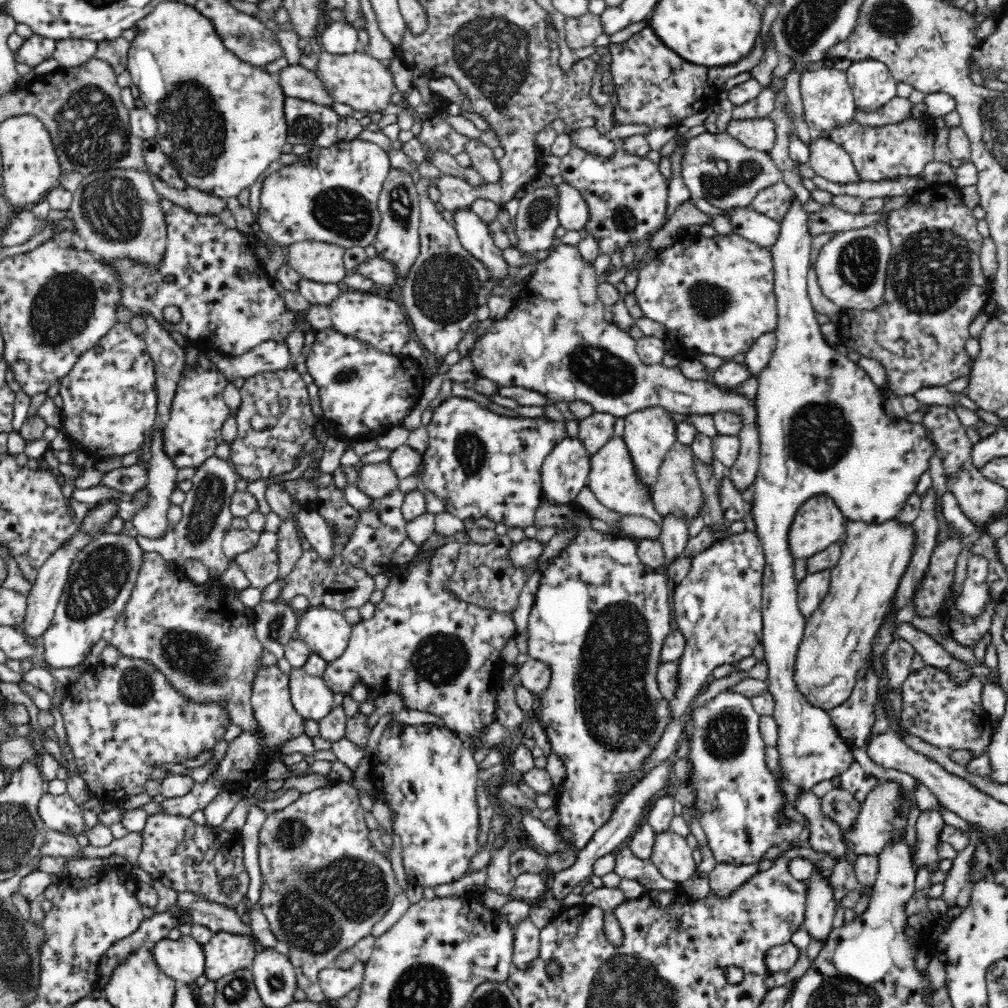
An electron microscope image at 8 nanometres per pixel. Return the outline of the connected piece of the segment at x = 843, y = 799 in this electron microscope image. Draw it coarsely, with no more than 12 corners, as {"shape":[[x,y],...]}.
{"shape":[[841,786],[820,798],[822,815],[843,833],[855,827],[860,801]]}

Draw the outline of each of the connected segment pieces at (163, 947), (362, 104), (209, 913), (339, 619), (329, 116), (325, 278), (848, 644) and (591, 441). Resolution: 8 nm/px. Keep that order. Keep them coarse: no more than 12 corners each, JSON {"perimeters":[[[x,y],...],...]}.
{"perimeters":[[[191,935],[156,943],[154,961],[177,984],[206,972]],[[358,49],[320,52],[312,71],[334,102],[381,112],[389,64]],[[182,892],[178,905],[188,909],[192,924],[212,933],[252,935],[234,907],[209,904]],[[309,607],[296,637],[333,663],[353,625],[337,610]],[[286,97],[287,142],[332,146],[339,116]],[[294,242],[288,264],[324,284],[346,276],[344,249],[328,242]],[[897,516],[847,521],[794,671],[824,709],[851,696],[914,556]],[[594,414],[579,421],[590,456],[614,437],[616,418]]]}

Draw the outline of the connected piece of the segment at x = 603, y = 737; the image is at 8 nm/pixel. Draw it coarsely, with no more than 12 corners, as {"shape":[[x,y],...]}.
{"shape":[[544,493],[571,544],[526,622],[536,715],[582,848],[670,701],[668,580],[637,540]]}

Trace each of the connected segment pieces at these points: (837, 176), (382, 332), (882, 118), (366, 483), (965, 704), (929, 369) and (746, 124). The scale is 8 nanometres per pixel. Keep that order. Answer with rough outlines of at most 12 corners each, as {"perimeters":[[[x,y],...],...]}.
{"perimeters":[[[813,134],[807,165],[845,186],[858,181],[850,155]],[[363,291],[330,305],[334,330],[399,354],[413,331],[402,307]],[[897,95],[874,112],[856,110],[855,122],[881,127],[911,118],[910,99]],[[366,464],[355,486],[368,498],[388,496],[399,486],[390,464]],[[926,665],[903,682],[908,734],[947,752],[986,752],[982,680],[957,688]],[[959,186],[890,211],[884,306],[841,340],[897,396],[968,376],[991,300]],[[770,118],[732,119],[726,131],[769,153],[777,135]]]}

